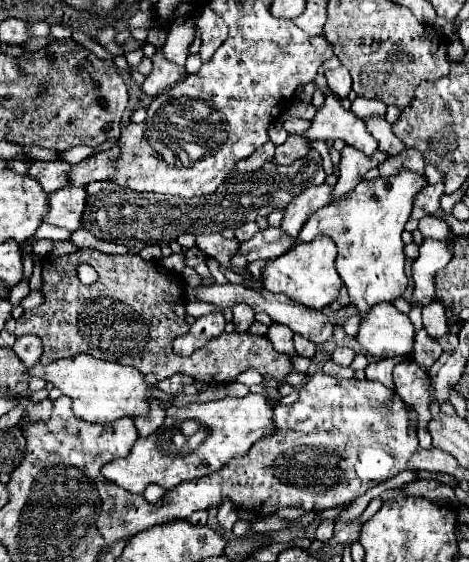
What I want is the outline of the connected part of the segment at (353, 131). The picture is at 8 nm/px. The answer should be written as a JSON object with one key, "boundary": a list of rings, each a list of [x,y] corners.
{"boundary":[[[327,96],[327,98],[325,98],[325,104],[323,104],[323,108],[317,110],[317,116],[315,116],[311,128],[305,130],[301,136],[307,138],[307,140],[325,140],[325,142],[327,142],[327,140],[337,140],[337,138],[341,138],[345,144],[361,150],[363,154],[373,154],[373,152],[377,150],[377,146],[379,146],[377,140],[375,140],[375,138],[371,136],[371,132],[367,130],[365,122],[363,122],[361,118],[357,118],[353,112],[343,110],[343,106],[341,106],[341,102],[339,102],[337,96]]]}

